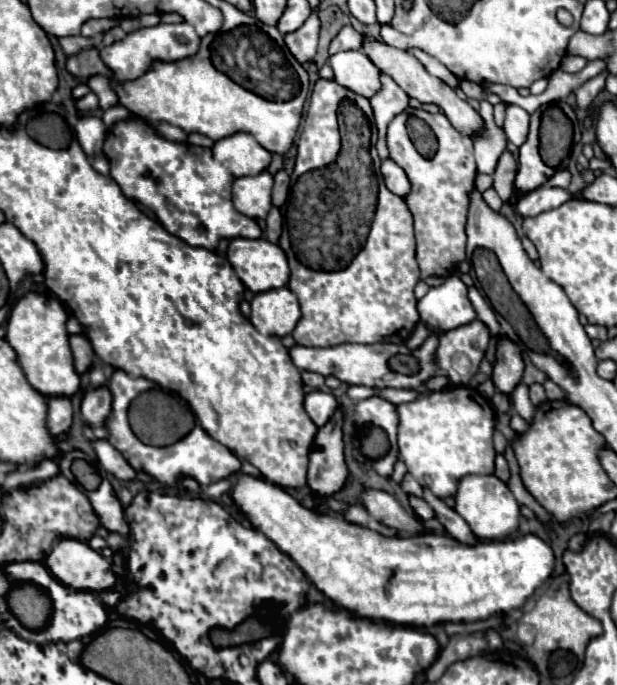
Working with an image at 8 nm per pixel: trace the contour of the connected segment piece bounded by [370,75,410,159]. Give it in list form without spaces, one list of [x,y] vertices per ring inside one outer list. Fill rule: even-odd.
[[[382,75],[382,91],[376,93],[370,99],[372,111],[374,111],[374,123],[378,127],[378,155],[380,159],[388,159],[388,147],[386,147],[386,127],[394,119],[394,115],[400,115],[408,107],[410,97],[388,77]]]

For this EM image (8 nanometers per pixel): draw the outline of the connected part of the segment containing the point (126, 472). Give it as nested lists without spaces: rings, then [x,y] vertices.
[[[94,439],[90,441],[96,457],[98,457],[98,463],[108,471],[112,473],[118,481],[124,481],[124,483],[130,483],[136,479],[136,471],[126,463],[126,459],[122,457],[120,451],[116,451],[106,439]]]

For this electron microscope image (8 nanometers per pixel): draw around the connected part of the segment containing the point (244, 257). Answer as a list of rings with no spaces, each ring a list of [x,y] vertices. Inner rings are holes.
[[[264,237],[232,239],[226,255],[236,275],[254,293],[288,285],[290,267],[286,253]]]

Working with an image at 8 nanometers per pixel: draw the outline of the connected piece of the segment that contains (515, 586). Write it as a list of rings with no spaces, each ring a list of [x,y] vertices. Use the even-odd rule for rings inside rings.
[[[240,471],[234,475],[232,499],[248,515],[252,527],[276,543],[278,549],[286,553],[330,601],[368,619],[384,619],[414,627],[488,619],[492,615],[520,609],[554,569],[554,553],[550,545],[536,535],[522,535],[508,541],[478,541],[476,545],[464,545],[454,537],[436,533],[384,537],[376,531],[350,523],[344,517],[324,515],[308,509],[300,505],[284,487],[270,483],[264,477],[246,475]]]

